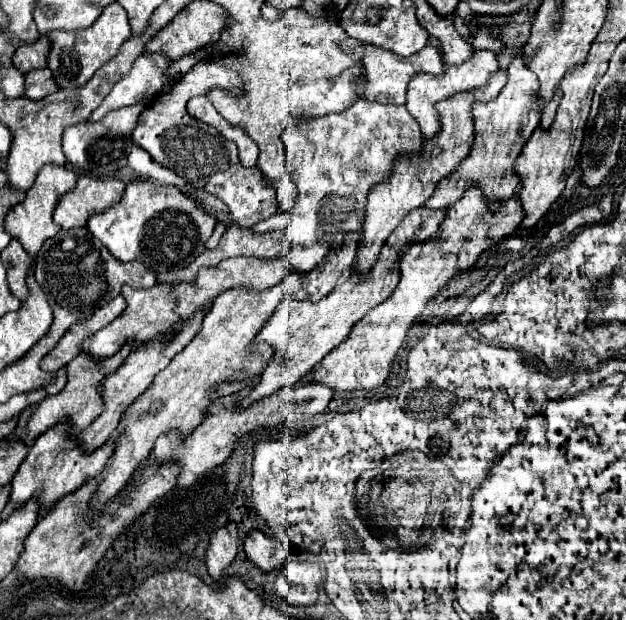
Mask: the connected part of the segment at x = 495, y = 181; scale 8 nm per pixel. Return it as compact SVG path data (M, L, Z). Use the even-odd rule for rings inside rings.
M523 48L515 54L511 60L507 72L509 80L505 88L499 92L499 96L491 102L477 102L473 104L473 128L477 132L473 140L473 148L469 150L469 156L459 164L457 172L453 176L447 176L437 184L437 192L425 202L427 208L441 208L447 210L459 200L467 188L479 186L489 200L491 212L497 210L499 202L511 198L517 190L517 172L513 172L513 164L517 156L521 154L525 142L533 134L533 130L539 124L541 110L539 110L539 98L537 98L537 76L527 66L529 58L525 56Z

